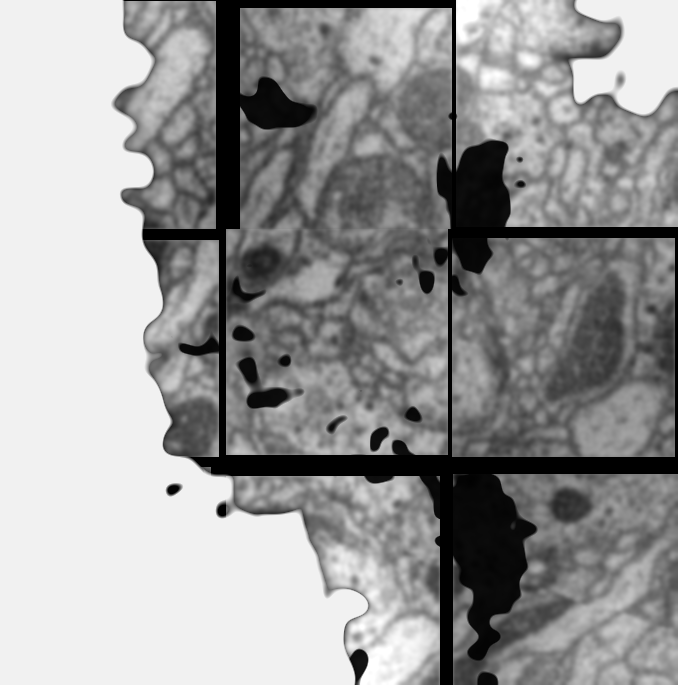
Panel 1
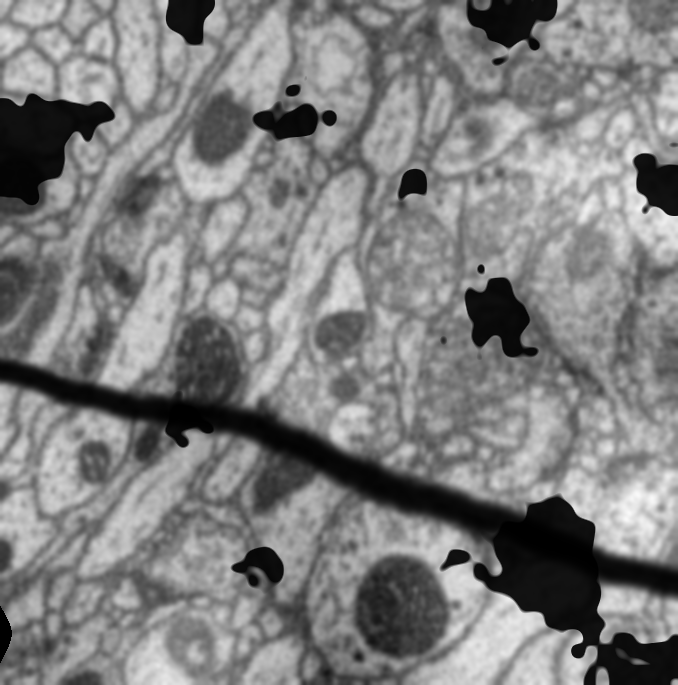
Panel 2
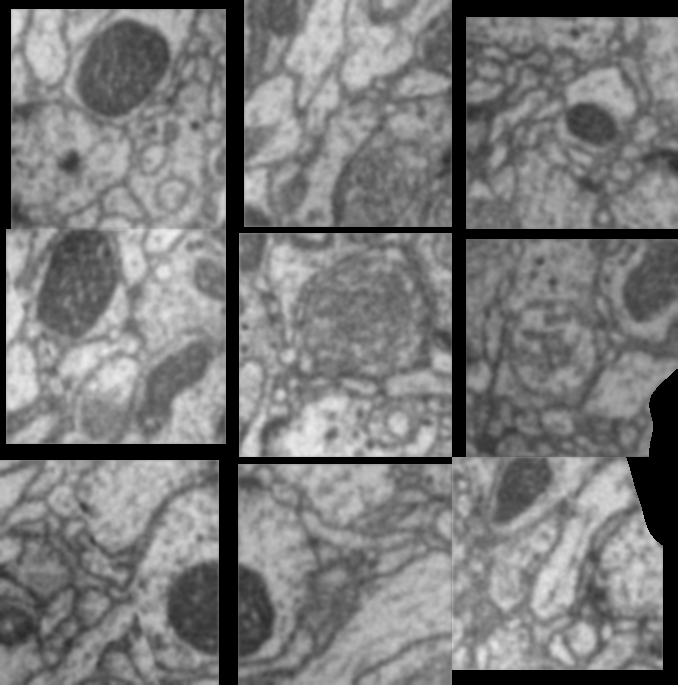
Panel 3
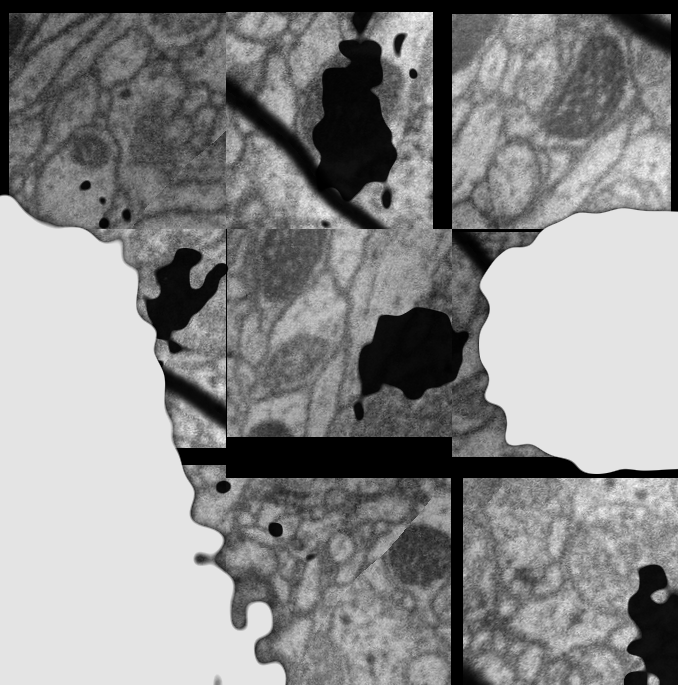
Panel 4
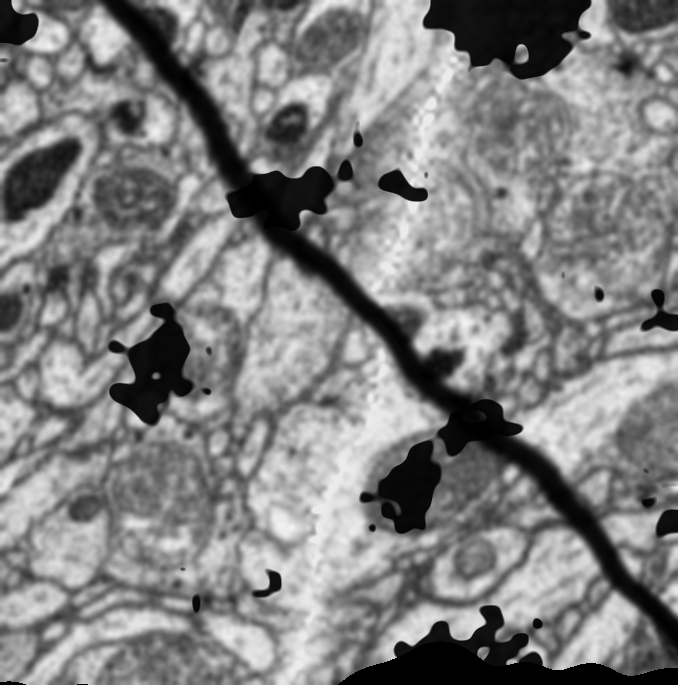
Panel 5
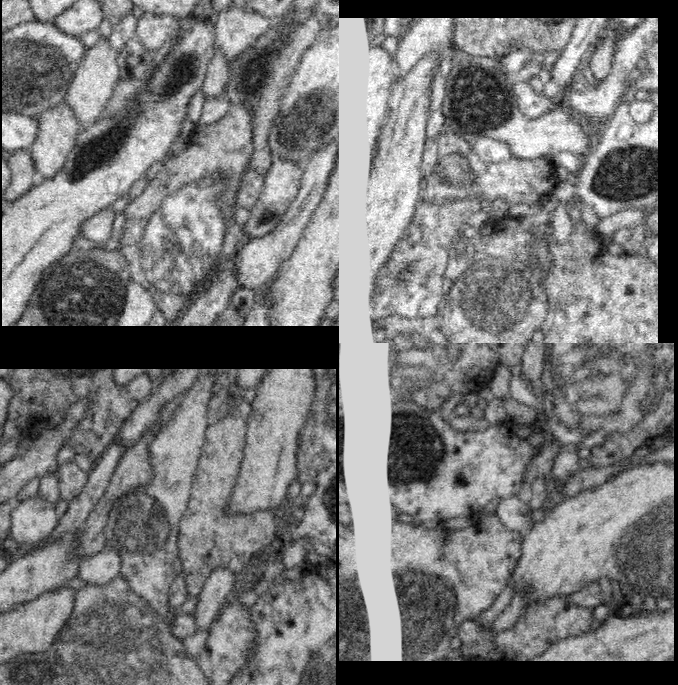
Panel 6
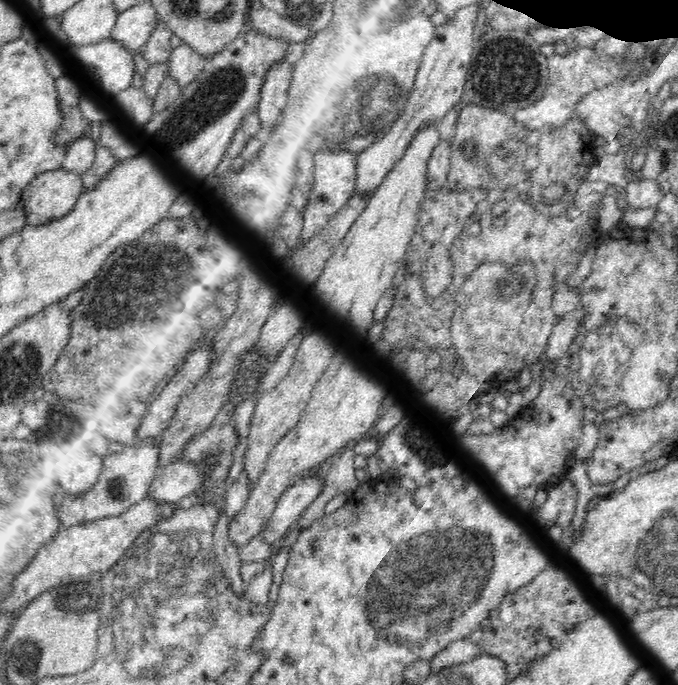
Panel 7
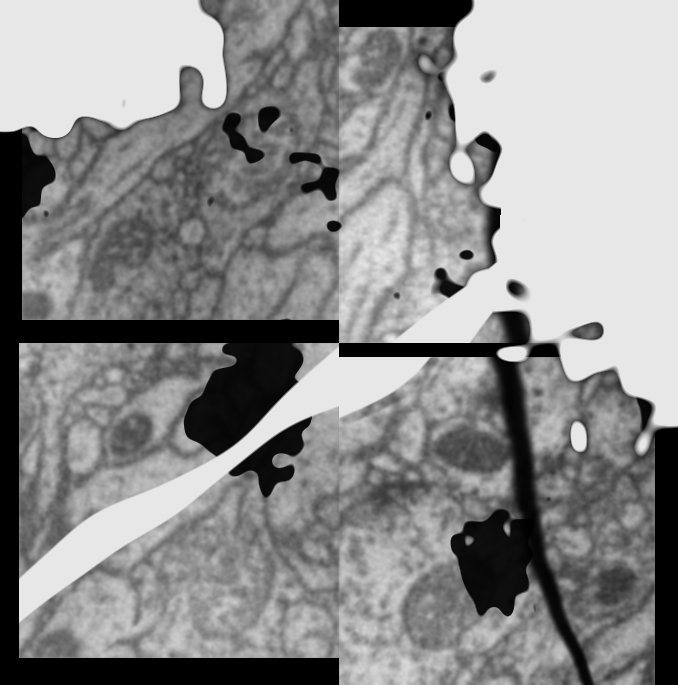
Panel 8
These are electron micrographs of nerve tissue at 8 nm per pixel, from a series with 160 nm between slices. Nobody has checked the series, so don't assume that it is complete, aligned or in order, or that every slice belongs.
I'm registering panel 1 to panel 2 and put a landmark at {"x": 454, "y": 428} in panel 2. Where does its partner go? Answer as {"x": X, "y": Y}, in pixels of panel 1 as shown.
{"x": 381, "y": 359}

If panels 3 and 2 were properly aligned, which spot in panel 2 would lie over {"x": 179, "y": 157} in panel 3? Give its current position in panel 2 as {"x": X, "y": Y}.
{"x": 287, "y": 225}

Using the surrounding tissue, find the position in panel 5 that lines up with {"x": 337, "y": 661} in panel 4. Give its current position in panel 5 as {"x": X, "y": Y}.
{"x": 560, "y": 101}

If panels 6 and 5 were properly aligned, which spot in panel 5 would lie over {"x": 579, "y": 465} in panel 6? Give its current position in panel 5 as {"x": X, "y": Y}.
{"x": 581, "y": 345}

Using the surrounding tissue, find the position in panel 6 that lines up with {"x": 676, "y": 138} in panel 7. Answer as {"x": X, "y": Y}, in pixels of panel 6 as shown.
{"x": 630, "y": 186}

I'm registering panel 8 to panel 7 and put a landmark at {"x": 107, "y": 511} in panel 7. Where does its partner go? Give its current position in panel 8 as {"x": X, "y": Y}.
{"x": 106, "y": 467}

